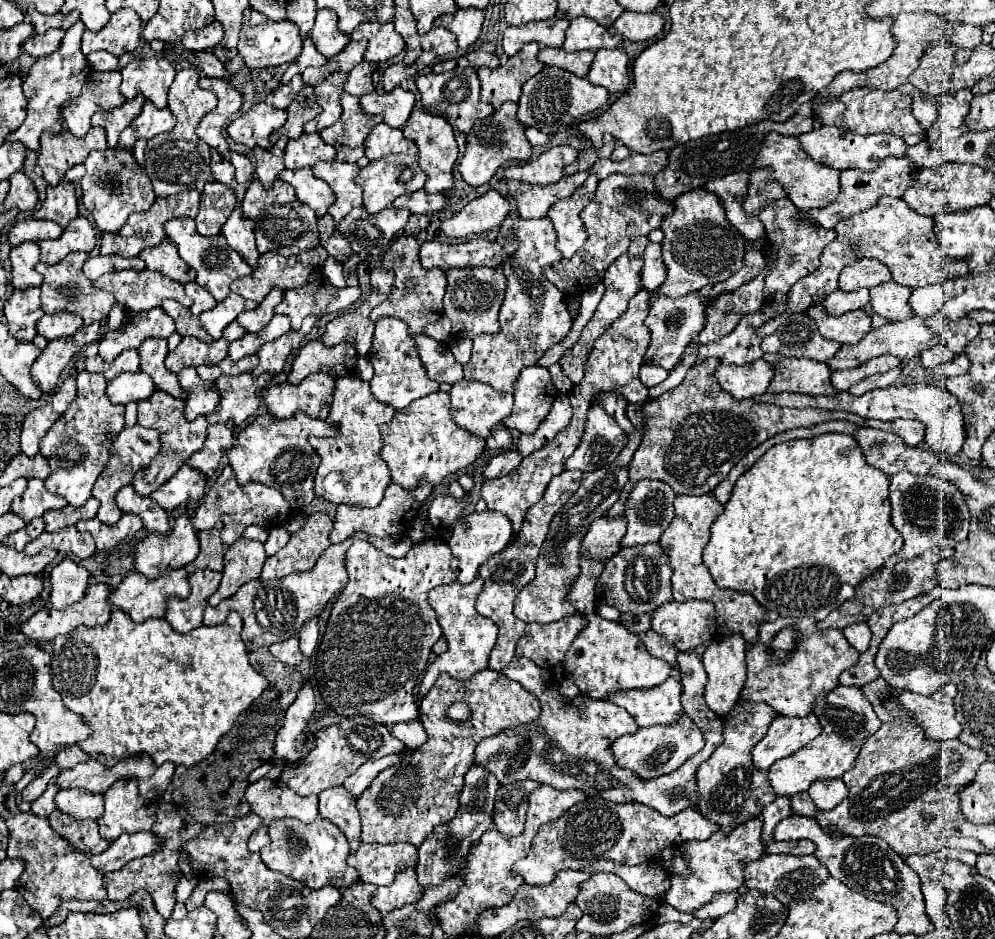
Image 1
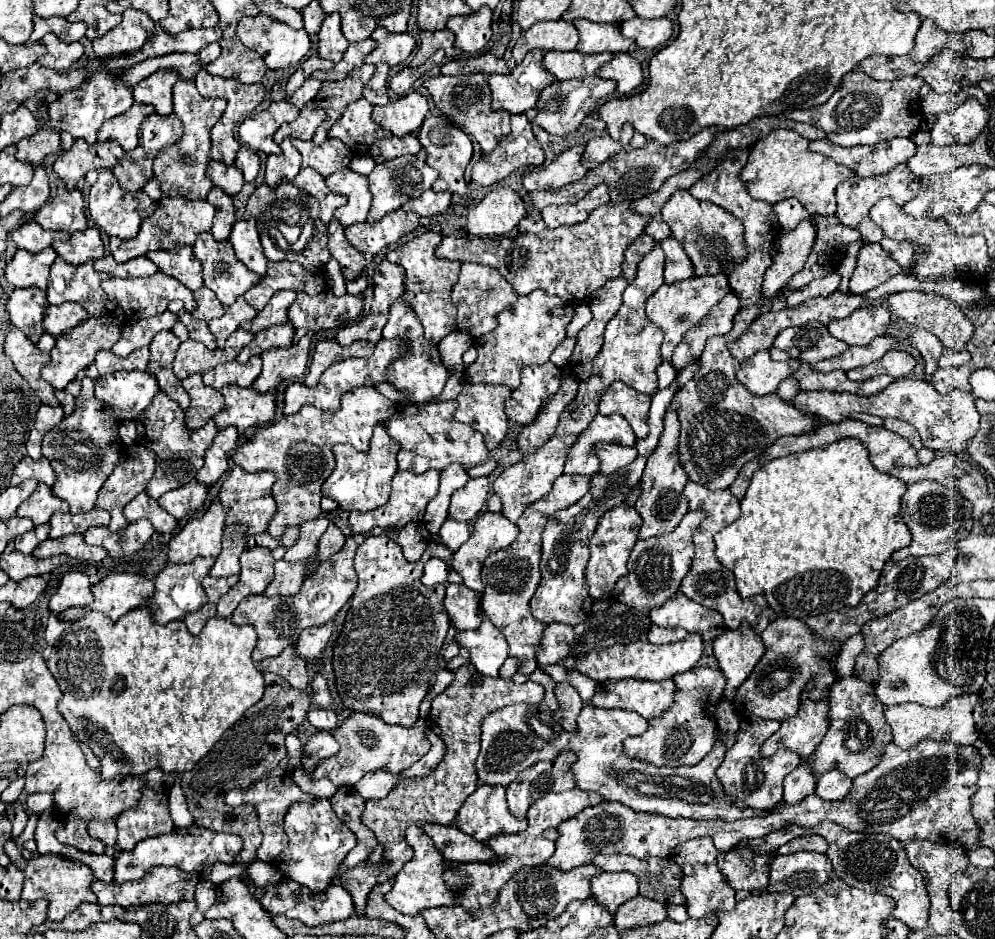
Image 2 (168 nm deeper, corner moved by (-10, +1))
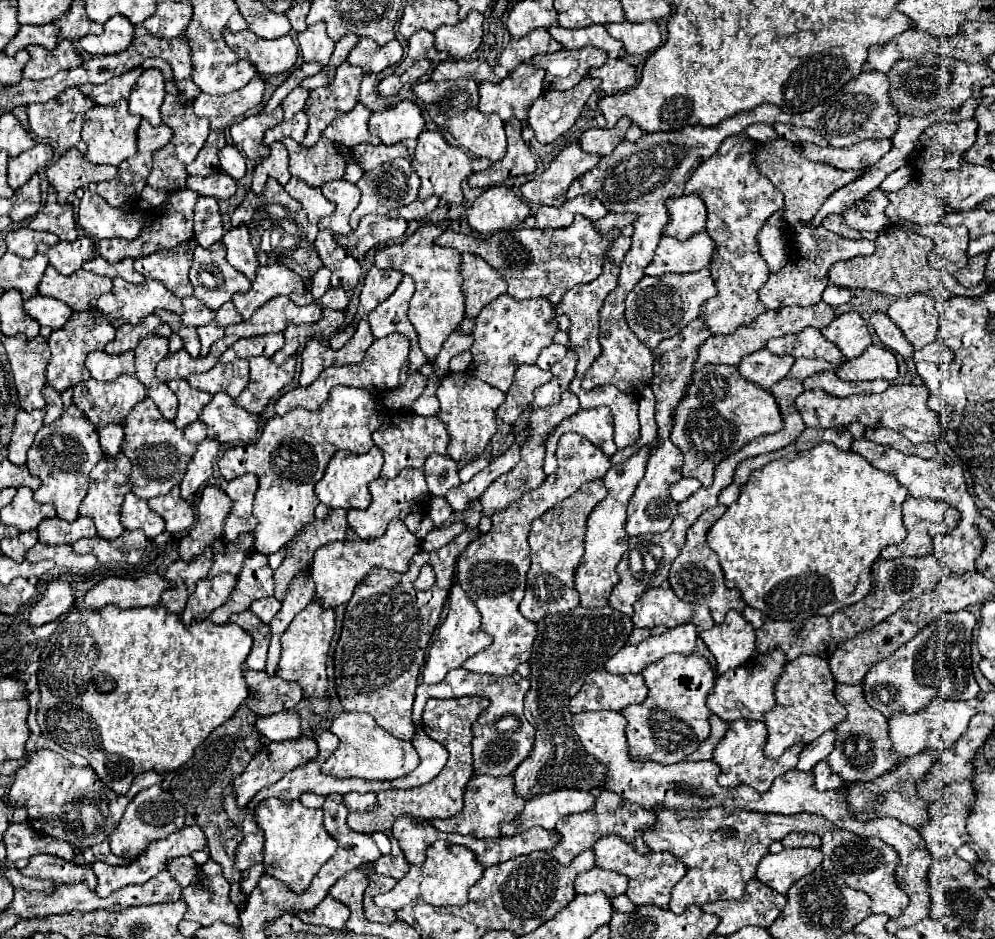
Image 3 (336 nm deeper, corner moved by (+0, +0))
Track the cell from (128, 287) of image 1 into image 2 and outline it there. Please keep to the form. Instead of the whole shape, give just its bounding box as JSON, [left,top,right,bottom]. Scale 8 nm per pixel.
[103,272,195,320]

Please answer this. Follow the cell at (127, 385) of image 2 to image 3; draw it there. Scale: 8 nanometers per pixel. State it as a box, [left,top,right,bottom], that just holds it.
[73,375,145,429]

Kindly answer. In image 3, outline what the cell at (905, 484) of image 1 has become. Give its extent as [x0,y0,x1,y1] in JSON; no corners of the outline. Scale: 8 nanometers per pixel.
[883,497,947,559]

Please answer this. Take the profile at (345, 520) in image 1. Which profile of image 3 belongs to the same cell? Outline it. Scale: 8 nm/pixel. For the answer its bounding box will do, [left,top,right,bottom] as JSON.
[347,469,429,539]

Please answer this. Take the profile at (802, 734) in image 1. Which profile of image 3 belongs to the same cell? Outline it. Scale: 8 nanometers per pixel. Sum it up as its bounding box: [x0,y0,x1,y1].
[763,655,847,759]

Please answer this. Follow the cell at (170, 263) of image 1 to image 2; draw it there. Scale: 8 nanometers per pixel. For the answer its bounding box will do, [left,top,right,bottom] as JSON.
[147,246,203,290]

